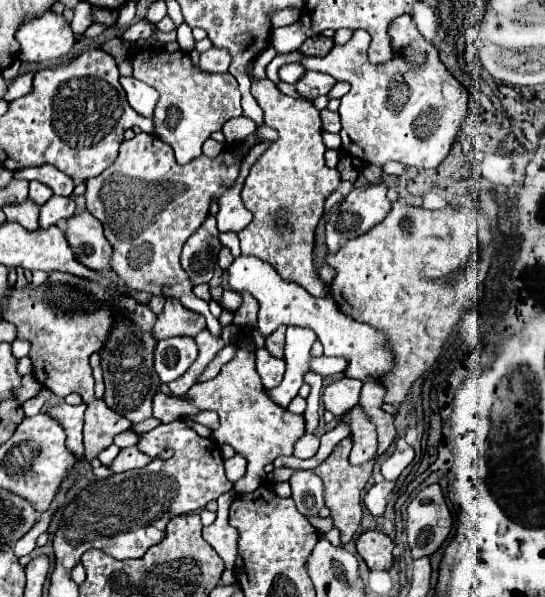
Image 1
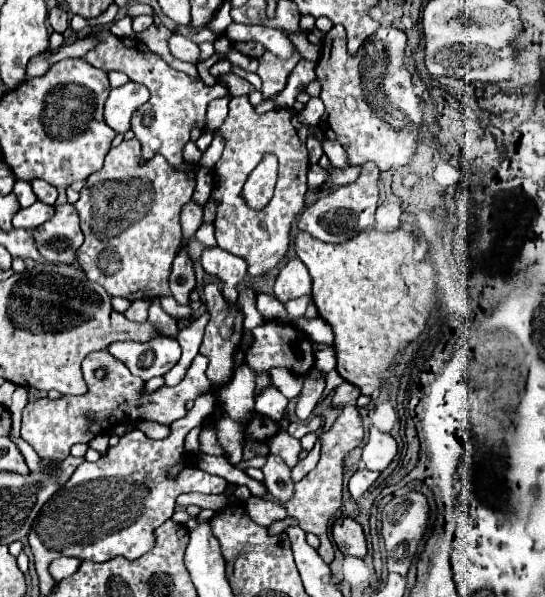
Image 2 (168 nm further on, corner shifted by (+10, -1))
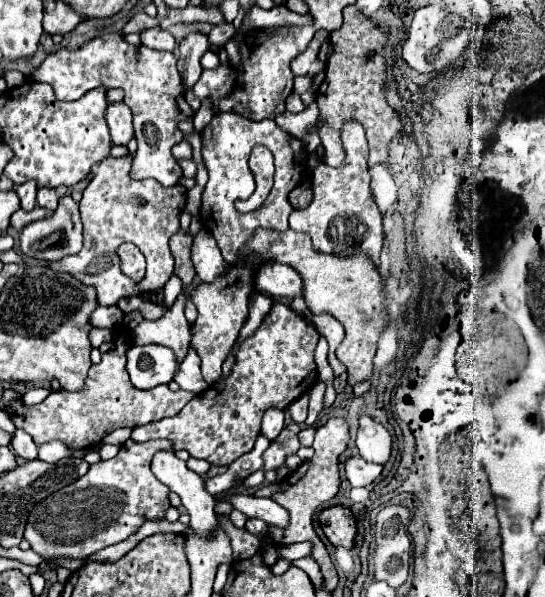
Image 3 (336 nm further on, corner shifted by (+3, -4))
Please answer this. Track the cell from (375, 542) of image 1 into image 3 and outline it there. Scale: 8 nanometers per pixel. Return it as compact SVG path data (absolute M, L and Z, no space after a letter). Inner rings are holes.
M331 506L319 512L319 520L323 525L323 532L333 546L353 548L357 526L353 514L345 506Z

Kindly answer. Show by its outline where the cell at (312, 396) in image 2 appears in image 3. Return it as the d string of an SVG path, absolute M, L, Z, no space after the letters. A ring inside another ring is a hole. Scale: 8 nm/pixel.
M303 394L299 400L295 400L291 406L289 406L289 412L291 412L291 418L295 424L303 424L305 418L307 418L307 394Z

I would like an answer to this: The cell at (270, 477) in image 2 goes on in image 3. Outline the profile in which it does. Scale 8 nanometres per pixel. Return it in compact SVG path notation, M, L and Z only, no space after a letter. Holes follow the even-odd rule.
M283 428L281 434L269 444L267 452L263 452L263 460L265 460L265 470L269 468L281 468L287 460L287 456L295 454L299 450L299 440L297 434L293 434L291 430Z

